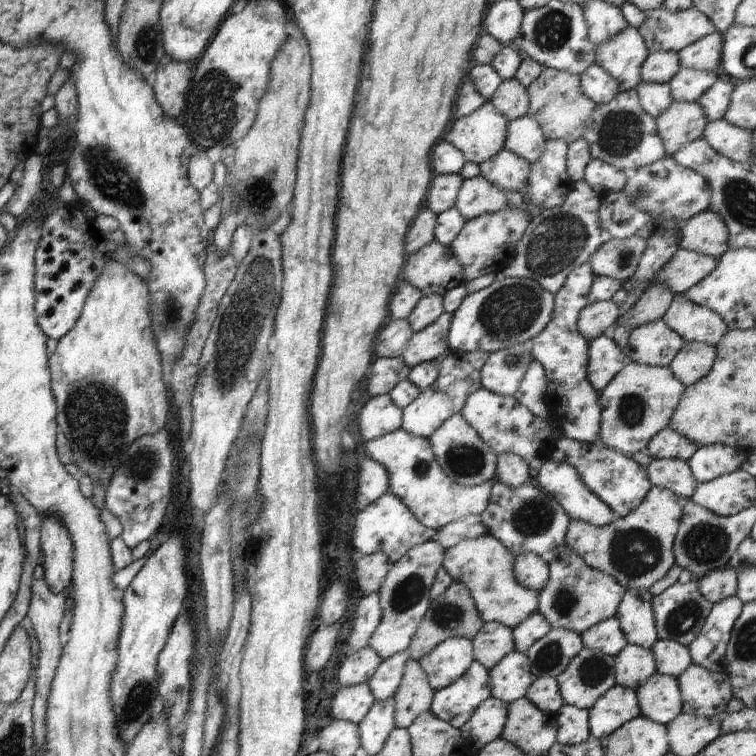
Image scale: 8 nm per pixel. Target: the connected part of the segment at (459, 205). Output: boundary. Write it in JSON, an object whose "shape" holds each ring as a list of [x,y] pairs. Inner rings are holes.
{"shape":[[[480,175],[462,182],[455,202],[455,209],[467,221],[483,214],[492,214],[508,209],[514,210],[514,208],[527,212],[530,218],[542,214],[542,210],[538,210],[520,192],[502,190]]]}

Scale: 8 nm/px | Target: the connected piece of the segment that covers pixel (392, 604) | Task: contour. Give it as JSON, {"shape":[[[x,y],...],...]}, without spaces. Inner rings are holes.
{"shape":[[[430,540],[407,550],[402,558],[391,563],[378,592],[382,618],[369,640],[369,647],[373,648],[380,658],[390,658],[409,648],[418,624],[430,608],[430,589],[438,569],[443,566],[444,551],[441,544]]]}

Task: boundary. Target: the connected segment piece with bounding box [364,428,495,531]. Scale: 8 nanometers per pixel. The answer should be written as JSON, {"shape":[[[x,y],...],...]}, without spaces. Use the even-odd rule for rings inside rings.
{"shape":[[[401,428],[364,442],[369,459],[382,464],[388,472],[388,490],[394,493],[424,526],[438,530],[448,523],[468,515],[482,514],[490,502],[490,490],[495,480],[478,486],[464,486],[448,478],[436,460],[427,438],[412,436]]]}

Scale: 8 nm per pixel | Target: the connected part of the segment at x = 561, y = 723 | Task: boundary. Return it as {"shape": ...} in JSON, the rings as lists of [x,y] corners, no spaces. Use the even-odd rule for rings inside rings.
{"shape":[[[563,704],[556,714],[557,741],[565,745],[586,742],[592,734],[589,729],[589,710]]]}

